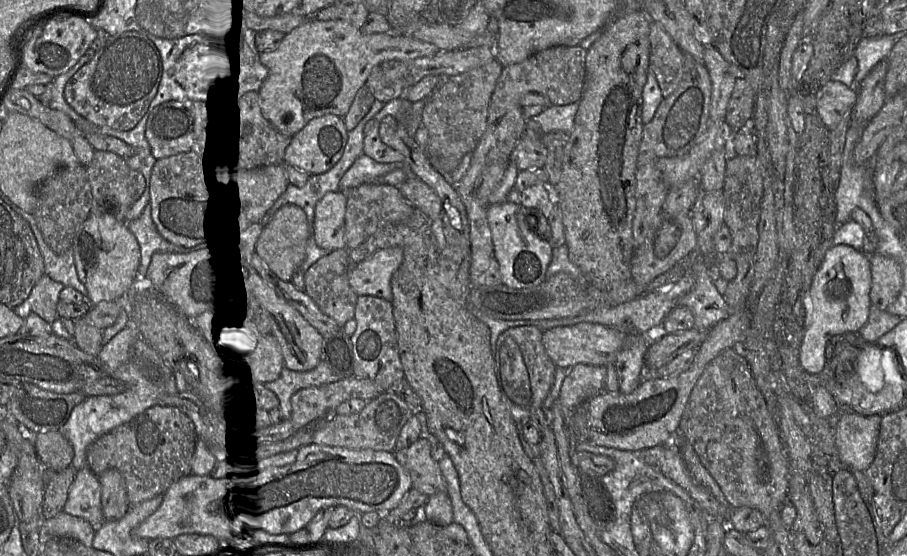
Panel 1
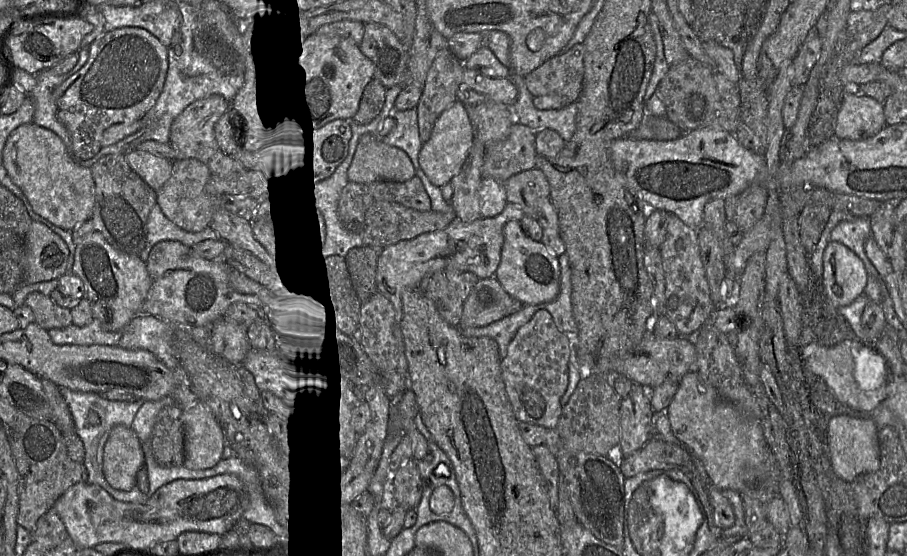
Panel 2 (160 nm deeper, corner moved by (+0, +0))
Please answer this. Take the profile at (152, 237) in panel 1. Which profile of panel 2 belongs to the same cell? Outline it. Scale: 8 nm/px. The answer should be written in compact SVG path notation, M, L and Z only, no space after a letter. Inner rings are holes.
M155 205L147 221L147 244L139 257L146 263L152 248L161 241L180 242L191 248L193 247L192 243L201 243L206 240L216 239L219 238L210 227L197 233L182 230L163 214L158 205Z

